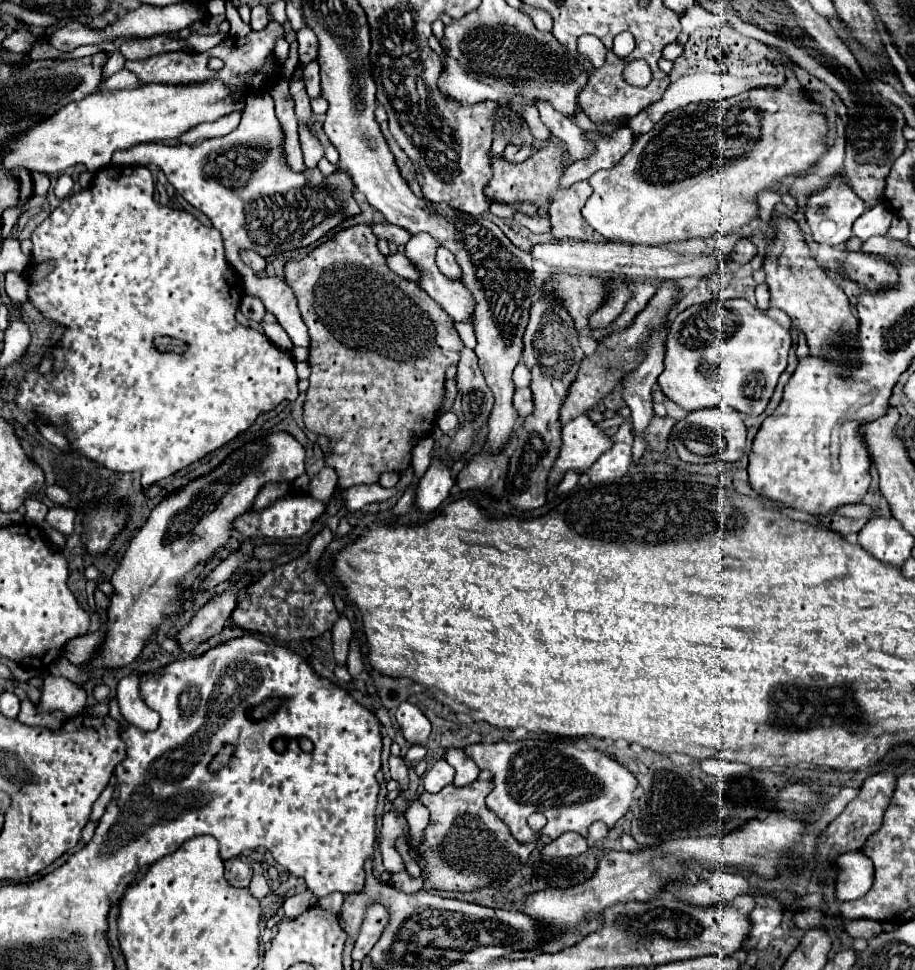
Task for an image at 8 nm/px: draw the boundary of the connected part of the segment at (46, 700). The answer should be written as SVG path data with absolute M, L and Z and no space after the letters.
M46 675L38 711L64 711L68 717L80 715L86 707L86 691L62 677Z

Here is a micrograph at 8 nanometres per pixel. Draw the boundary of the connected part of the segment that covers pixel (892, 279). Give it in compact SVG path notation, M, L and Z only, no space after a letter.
M848 251L846 261L840 263L840 269L844 269L844 277L868 291L886 289L898 281L898 273L890 263L878 255L866 255L860 251Z

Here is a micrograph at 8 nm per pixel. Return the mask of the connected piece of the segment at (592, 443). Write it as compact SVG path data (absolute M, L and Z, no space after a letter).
M580 415L562 427L560 455L548 475L548 489L554 489L566 475L566 471L586 471L604 451L608 451L612 439L598 429L588 415Z

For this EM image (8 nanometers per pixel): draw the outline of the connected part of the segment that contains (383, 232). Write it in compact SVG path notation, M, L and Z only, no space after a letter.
M376 223L376 225L372 225L372 231L378 239L386 239L396 245L404 245L410 239L408 231L404 231L402 227L396 227L396 225L388 225L388 223Z

